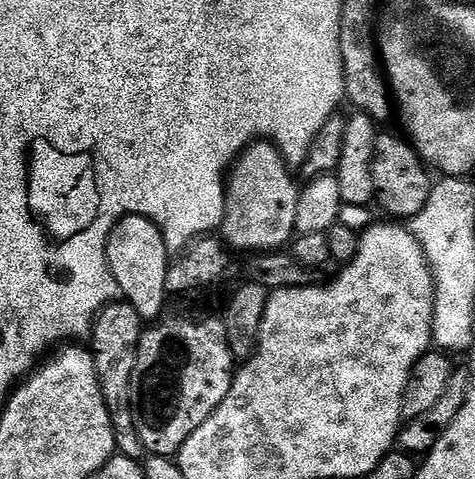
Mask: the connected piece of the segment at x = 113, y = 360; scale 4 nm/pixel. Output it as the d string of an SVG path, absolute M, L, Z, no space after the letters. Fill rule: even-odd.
M120 299L100 309L89 334L89 348L91 354L95 356L95 370L97 379L101 383L101 395L105 399L105 407L109 407L109 415L113 423L115 448L122 456L136 459L142 458L145 450L137 435L137 427L133 423L131 380L133 367L137 367L139 341L143 338L144 328L145 322L137 315L134 307L127 300Z

